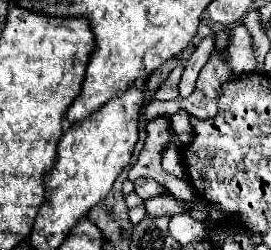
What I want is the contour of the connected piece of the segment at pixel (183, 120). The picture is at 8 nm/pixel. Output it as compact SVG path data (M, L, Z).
M178 111L170 119L172 119L174 131L176 131L178 139L180 139L180 149L182 149L182 145L186 145L186 139L190 139L190 117L186 115L186 111Z

